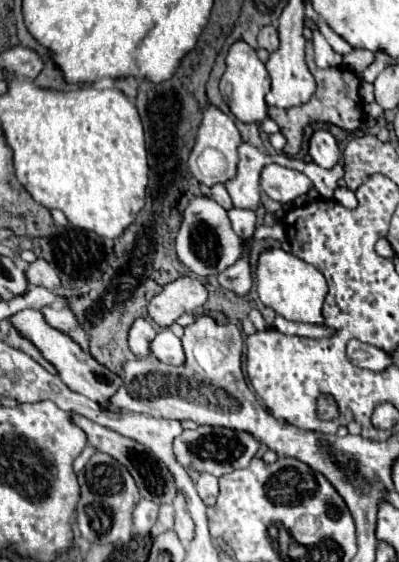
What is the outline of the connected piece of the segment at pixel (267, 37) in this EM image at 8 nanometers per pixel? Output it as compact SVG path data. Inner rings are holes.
M264 25L264 29L260 29L258 45L268 49L268 51L276 51L278 49L278 31L276 31L274 25Z

